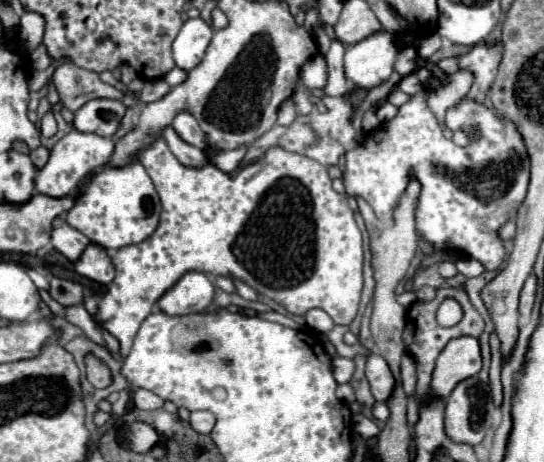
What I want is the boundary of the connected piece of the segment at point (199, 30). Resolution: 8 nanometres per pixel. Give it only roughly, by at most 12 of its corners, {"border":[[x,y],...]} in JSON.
{"border":[[187,19],[173,41],[173,61],[193,69],[205,55],[213,29]]}

